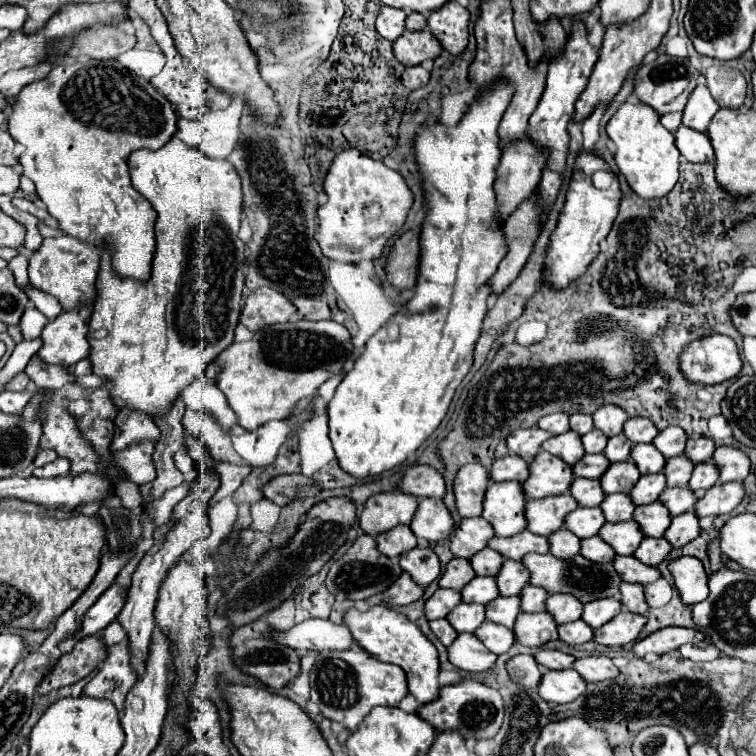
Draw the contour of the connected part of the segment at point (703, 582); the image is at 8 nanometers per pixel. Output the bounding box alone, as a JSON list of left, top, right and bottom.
[670,556,708,604]

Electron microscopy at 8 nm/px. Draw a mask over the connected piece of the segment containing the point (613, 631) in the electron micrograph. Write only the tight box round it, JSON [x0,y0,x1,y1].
[594,610,646,646]

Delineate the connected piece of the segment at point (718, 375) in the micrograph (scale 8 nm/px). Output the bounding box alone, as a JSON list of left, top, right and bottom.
[680,334,742,384]

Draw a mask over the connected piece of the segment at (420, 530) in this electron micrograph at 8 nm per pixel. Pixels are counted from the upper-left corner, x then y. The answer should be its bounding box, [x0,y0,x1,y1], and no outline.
[410,498,456,542]

